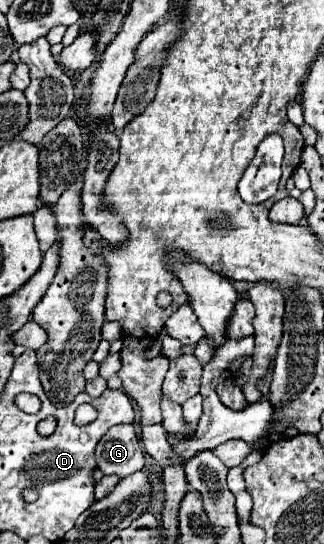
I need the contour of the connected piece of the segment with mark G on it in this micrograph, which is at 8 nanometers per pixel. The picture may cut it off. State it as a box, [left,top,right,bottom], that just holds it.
[96,424,146,476]

